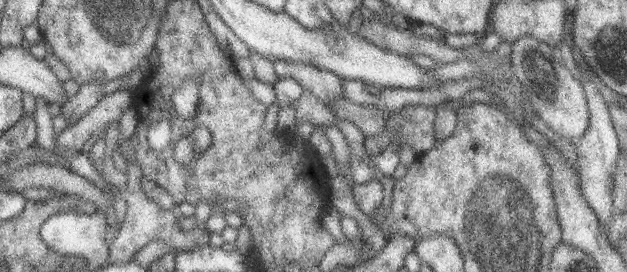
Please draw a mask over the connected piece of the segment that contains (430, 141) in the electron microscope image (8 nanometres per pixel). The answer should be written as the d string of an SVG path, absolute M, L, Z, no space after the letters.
M404 105L399 111L389 112L381 133L364 139L364 150L369 157L381 153L387 145L408 145L416 155L427 151L436 142L434 117L436 106Z

